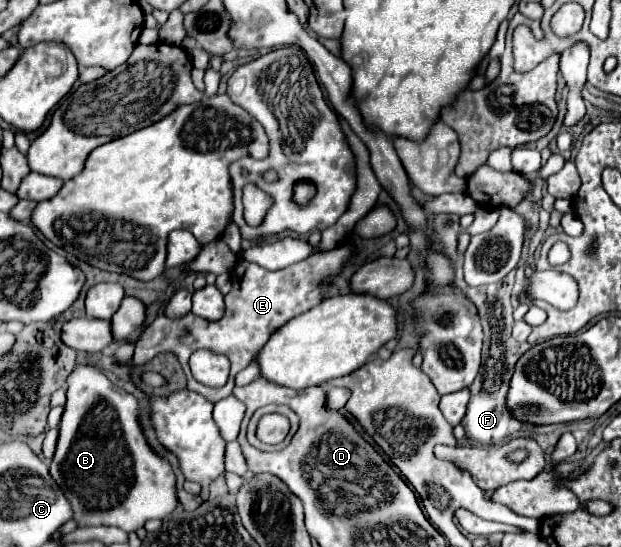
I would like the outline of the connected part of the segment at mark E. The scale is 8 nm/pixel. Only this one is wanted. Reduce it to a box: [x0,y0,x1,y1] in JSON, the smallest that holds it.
[133,244,355,402]

